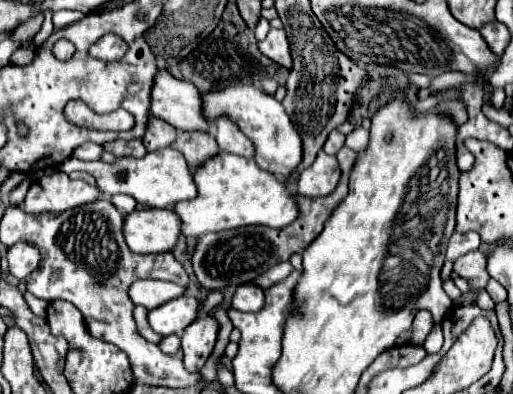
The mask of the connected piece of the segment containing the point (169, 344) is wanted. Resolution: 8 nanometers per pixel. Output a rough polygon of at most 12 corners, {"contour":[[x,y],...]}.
{"contour":[[168,335],[160,343],[160,349],[168,355],[180,351],[180,337]]}

